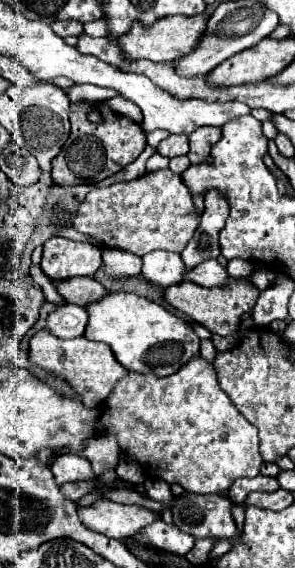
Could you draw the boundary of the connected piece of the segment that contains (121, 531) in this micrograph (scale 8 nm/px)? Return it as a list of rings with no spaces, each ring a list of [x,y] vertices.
[[[99,499],[89,507],[77,505],[77,513],[85,527],[115,539],[137,535],[141,527],[149,525],[153,517],[157,517],[157,513],[141,505],[121,505],[109,499]]]

